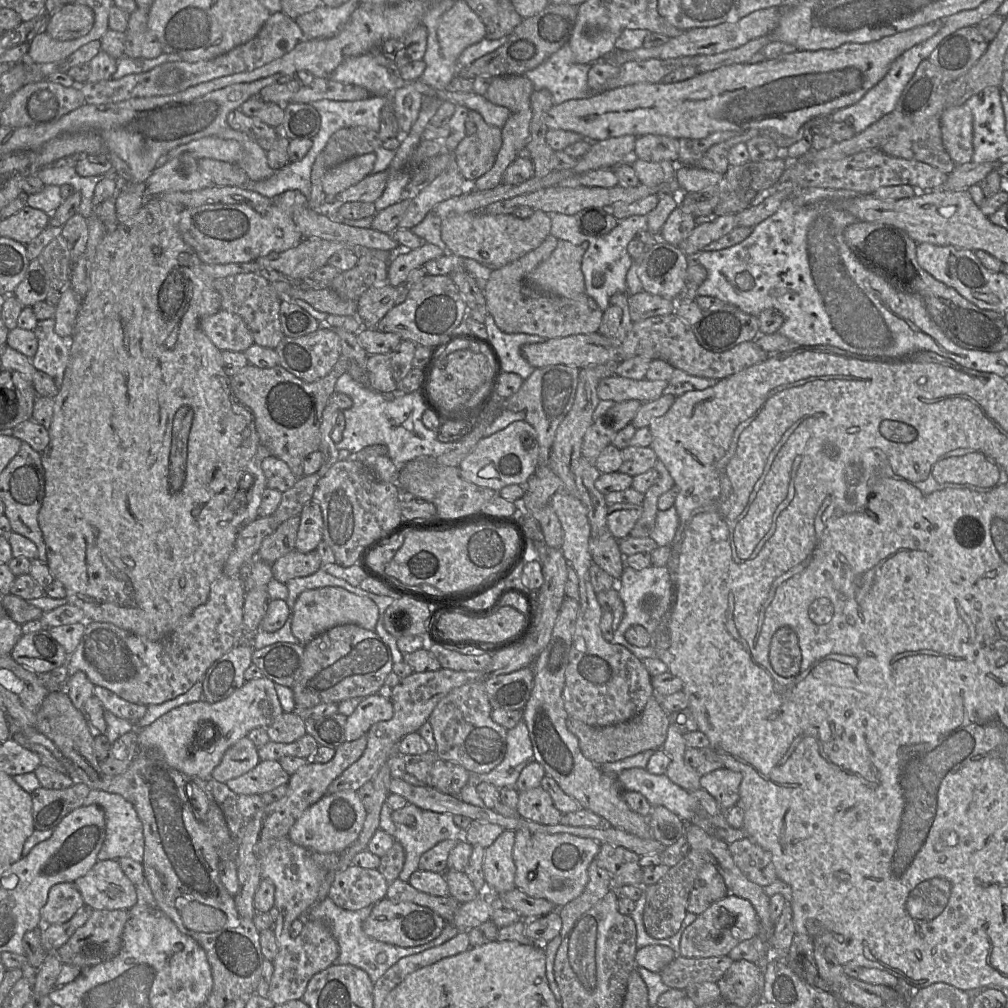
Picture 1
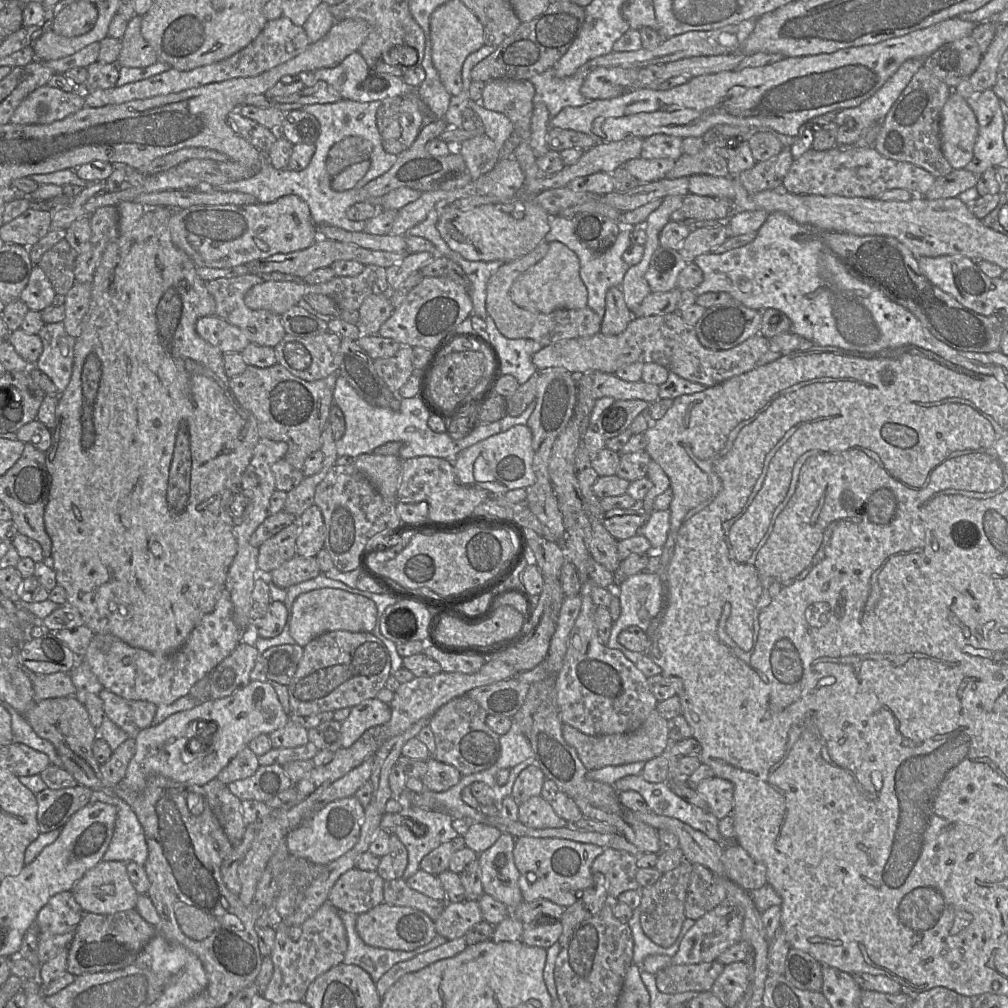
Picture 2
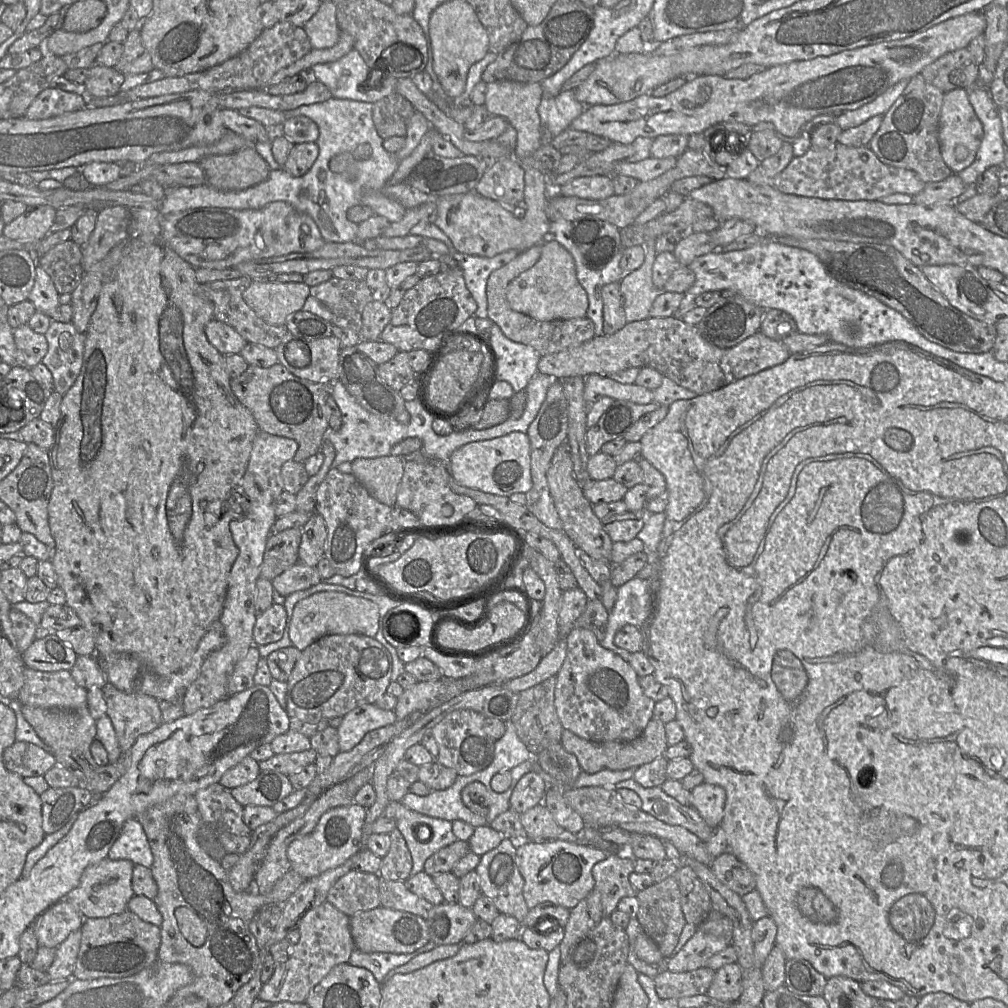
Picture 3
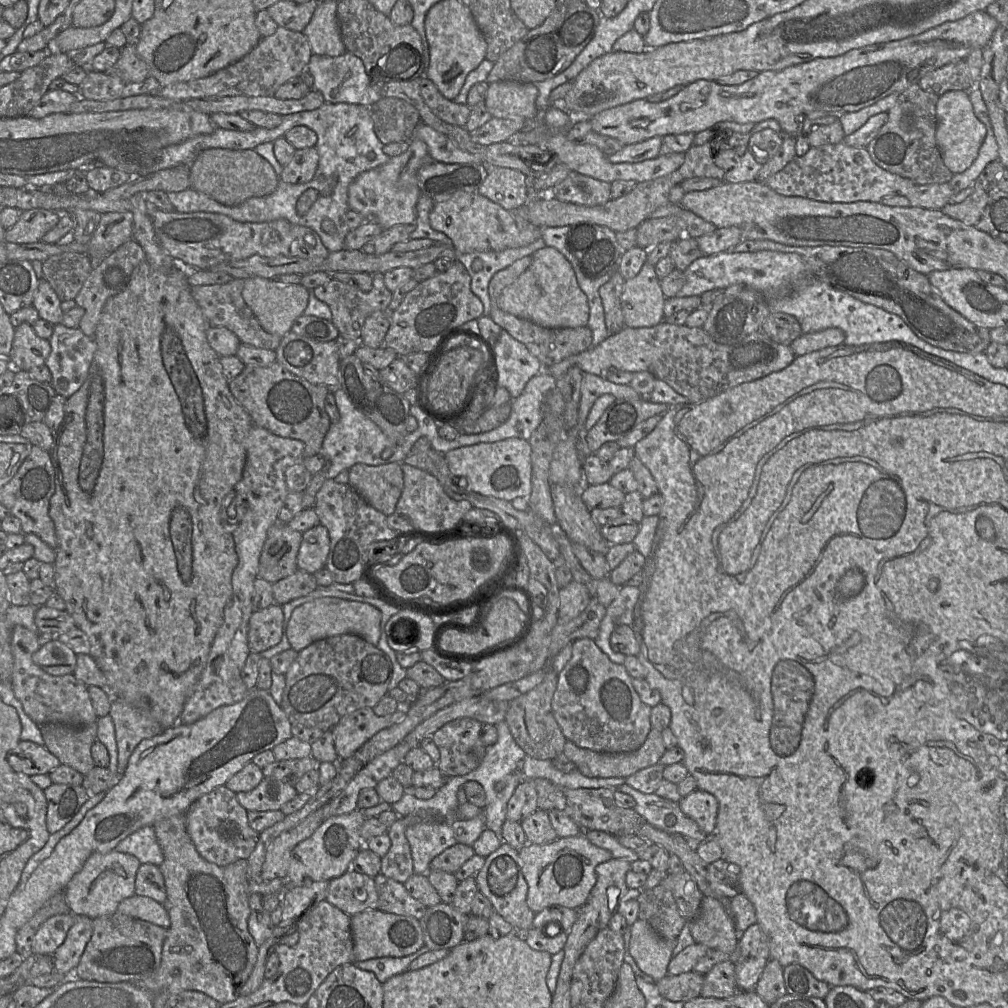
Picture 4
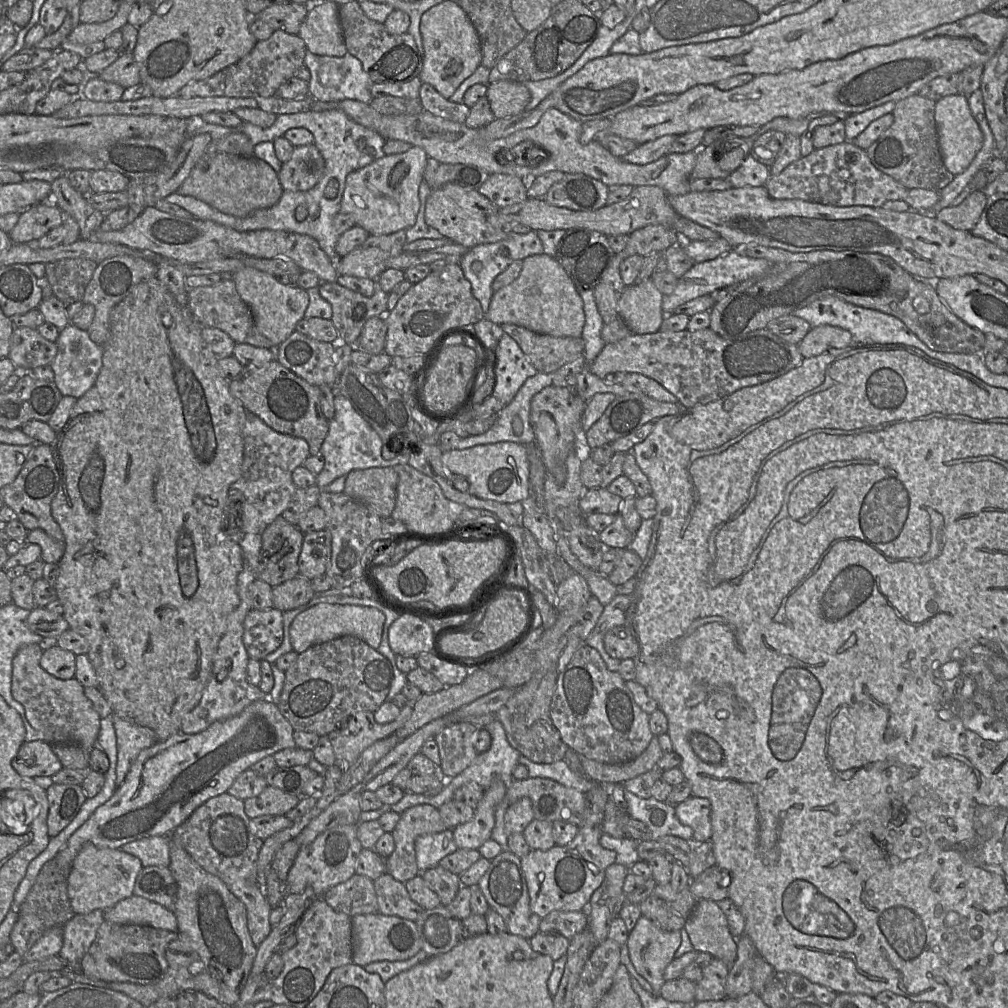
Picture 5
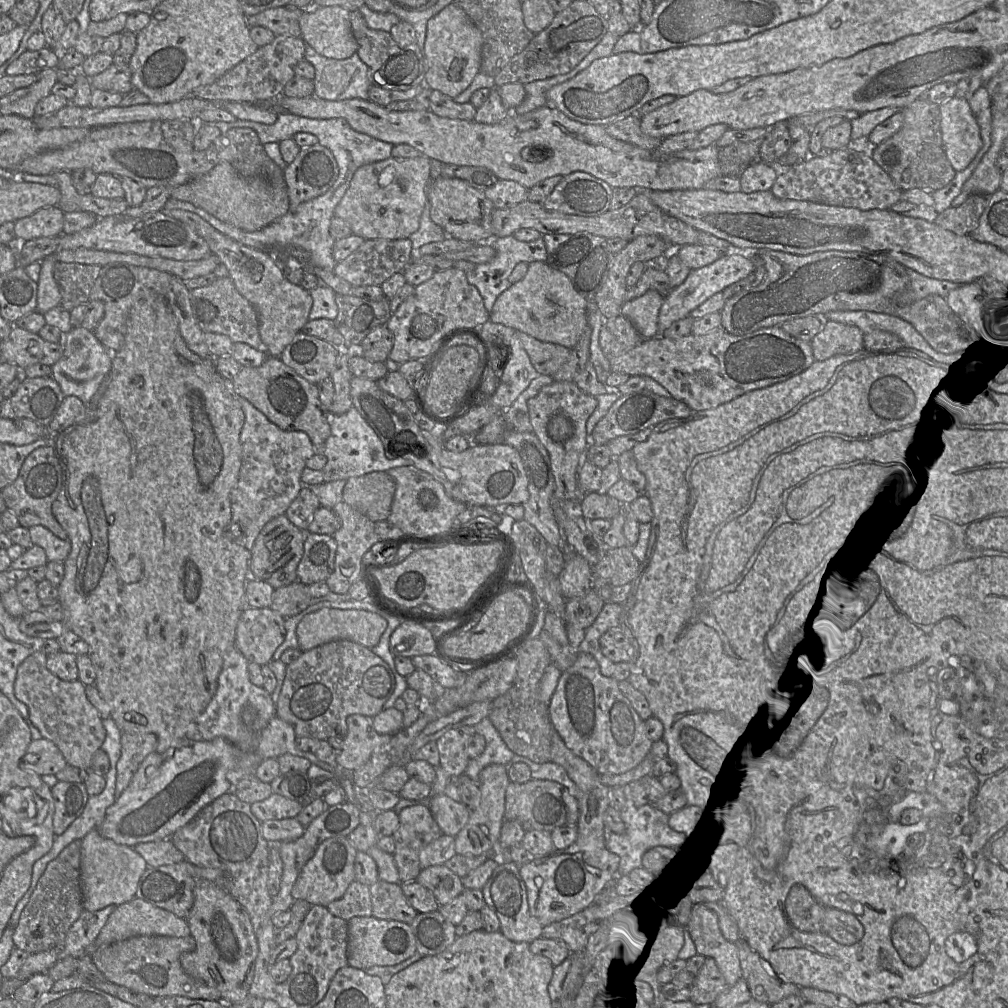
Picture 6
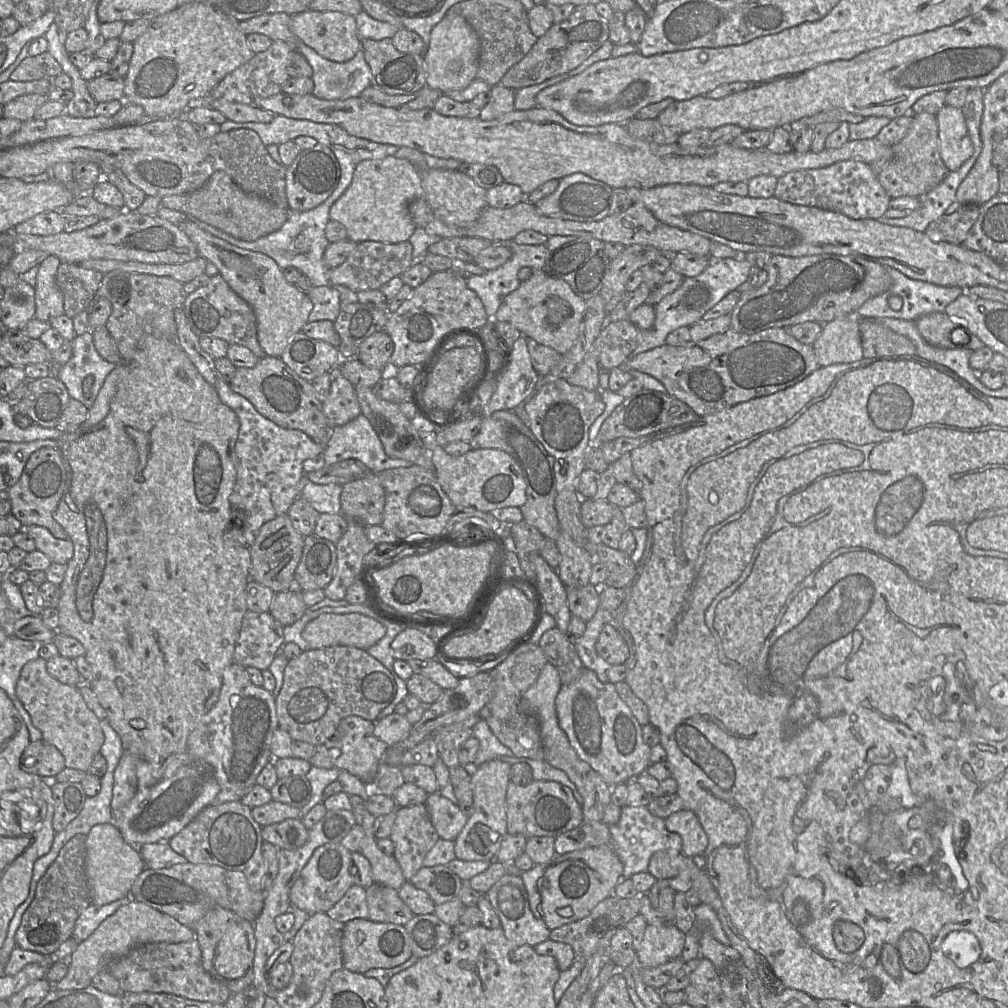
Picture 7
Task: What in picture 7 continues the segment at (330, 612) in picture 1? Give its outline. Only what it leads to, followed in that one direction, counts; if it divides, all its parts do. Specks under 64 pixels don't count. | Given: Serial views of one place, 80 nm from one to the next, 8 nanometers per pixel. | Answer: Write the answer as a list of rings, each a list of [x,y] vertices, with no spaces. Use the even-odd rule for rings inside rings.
[[[323,613],[305,625],[302,638],[310,649],[350,646],[366,650],[385,633],[380,621],[361,613]]]

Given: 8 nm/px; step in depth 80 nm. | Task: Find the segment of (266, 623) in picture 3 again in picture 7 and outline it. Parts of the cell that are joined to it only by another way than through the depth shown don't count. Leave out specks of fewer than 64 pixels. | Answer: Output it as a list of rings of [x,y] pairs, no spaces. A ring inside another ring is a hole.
[[[248,610],[236,642],[234,661],[245,668],[269,669],[284,641],[283,628],[270,612]]]

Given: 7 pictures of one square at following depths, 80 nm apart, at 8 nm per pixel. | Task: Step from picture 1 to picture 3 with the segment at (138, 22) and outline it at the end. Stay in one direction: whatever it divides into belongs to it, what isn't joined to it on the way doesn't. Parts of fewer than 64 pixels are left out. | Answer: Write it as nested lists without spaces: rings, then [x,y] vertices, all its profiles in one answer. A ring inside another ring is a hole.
[[[139,28],[129,31],[115,68],[123,75],[141,74],[154,69],[152,58],[142,43]]]

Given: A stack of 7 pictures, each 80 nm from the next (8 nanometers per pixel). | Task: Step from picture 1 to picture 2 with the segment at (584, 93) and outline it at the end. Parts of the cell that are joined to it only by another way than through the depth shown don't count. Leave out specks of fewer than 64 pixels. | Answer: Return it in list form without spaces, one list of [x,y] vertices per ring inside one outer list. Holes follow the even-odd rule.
[[[554,67],[535,75],[529,79],[535,87],[533,104],[544,103],[551,118],[565,107],[583,106],[591,101],[580,92],[584,80],[573,75],[563,78],[557,77]]]

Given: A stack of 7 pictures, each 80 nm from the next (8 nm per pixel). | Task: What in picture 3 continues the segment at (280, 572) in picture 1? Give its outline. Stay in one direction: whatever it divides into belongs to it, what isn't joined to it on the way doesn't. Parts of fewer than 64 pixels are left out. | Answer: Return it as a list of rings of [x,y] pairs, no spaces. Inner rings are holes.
[[[298,561],[271,580],[271,583],[276,592],[286,597],[293,592],[310,588],[321,581],[316,567]]]

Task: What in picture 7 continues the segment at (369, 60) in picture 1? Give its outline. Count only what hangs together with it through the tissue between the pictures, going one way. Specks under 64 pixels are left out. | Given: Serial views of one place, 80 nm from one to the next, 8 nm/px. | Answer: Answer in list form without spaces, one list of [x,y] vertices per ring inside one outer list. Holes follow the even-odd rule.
[[[296,41],[295,50],[299,51],[312,67],[312,94],[319,99],[346,100],[358,97],[371,85],[371,70],[362,48],[347,62],[328,60],[301,41]]]

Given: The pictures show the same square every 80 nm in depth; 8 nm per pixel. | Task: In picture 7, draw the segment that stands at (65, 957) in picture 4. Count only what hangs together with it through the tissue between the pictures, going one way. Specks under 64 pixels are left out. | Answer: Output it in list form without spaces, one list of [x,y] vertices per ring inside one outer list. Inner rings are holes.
[[[119,899],[102,906],[91,904],[76,920],[71,939],[77,943],[83,942],[107,917],[113,915],[129,899]]]

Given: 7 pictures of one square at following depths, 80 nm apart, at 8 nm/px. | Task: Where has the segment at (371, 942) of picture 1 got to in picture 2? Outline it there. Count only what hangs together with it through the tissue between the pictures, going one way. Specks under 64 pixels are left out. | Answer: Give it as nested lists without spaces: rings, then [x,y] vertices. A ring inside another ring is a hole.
[[[338,911],[338,913],[347,936],[347,950],[342,963],[361,967],[369,973],[374,983],[393,965],[411,959],[448,941],[445,937],[437,934],[429,943],[412,951],[372,947],[365,944],[357,933],[357,915],[345,911]]]

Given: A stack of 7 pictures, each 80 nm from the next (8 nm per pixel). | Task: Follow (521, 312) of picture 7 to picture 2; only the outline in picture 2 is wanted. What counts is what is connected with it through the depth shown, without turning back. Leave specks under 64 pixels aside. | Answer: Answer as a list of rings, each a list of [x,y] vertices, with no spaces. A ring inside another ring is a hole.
[[[559,241],[549,243],[546,255],[519,275],[510,288],[510,298],[517,306],[543,314],[558,309],[582,309],[587,306],[587,288],[580,277],[580,261],[575,252]]]

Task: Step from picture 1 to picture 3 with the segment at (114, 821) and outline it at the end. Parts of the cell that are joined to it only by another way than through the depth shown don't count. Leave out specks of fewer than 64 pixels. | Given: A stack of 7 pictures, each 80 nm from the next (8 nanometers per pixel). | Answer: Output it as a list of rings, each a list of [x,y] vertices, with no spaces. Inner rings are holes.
[[[137,818],[128,819],[123,830],[109,850],[109,859],[126,859],[134,864],[150,868],[153,864],[153,854],[142,824]]]

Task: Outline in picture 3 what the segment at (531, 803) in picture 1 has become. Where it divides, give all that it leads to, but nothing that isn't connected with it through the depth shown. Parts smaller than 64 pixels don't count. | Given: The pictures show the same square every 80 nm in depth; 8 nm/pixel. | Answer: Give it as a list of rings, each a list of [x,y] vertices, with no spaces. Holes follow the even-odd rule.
[[[543,803],[520,814],[520,822],[527,840],[533,842],[558,840],[558,835],[565,831]]]

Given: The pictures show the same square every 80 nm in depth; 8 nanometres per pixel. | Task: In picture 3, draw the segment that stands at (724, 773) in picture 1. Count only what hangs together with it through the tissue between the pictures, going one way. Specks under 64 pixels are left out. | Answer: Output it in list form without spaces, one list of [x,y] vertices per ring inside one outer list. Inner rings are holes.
[[[703,782],[691,791],[691,807],[696,809],[706,824],[714,829],[724,816],[726,792],[718,785]]]

